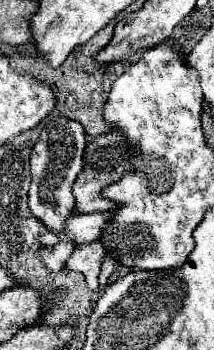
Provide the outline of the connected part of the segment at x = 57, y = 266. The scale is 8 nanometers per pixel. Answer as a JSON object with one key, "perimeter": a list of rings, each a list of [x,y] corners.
{"perimeter":[[[61,236],[61,242],[55,244],[53,248],[39,248],[39,260],[41,260],[41,264],[47,266],[49,272],[55,274],[55,272],[63,270],[63,264],[71,256],[71,252],[73,252],[73,242],[65,236]]]}

